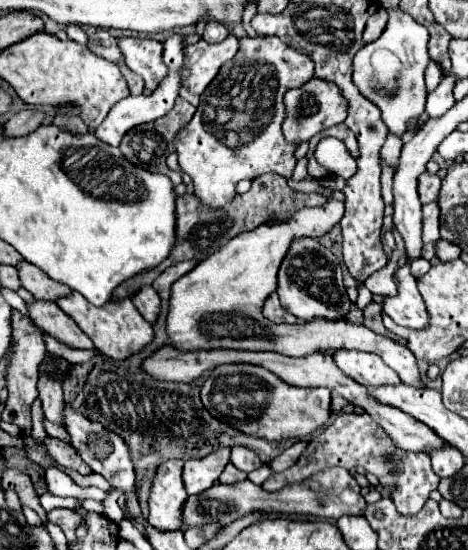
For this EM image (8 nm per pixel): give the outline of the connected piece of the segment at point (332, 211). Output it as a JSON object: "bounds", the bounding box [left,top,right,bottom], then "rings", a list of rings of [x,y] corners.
{"bounds":[166,198,426,388],"rings":[[[332,198],[324,206],[302,208],[302,210],[296,210],[294,214],[290,214],[288,218],[270,218],[268,222],[260,224],[254,230],[246,230],[244,234],[238,234],[236,238],[226,242],[216,254],[212,254],[204,262],[200,262],[184,278],[176,280],[176,286],[172,286],[170,314],[166,320],[166,330],[168,330],[168,336],[172,338],[172,346],[176,346],[180,350],[200,350],[200,348],[236,348],[236,350],[256,350],[256,352],[272,350],[272,352],[278,352],[284,356],[308,356],[308,354],[312,354],[316,350],[324,350],[324,348],[354,348],[354,350],[378,354],[392,370],[398,372],[398,376],[402,378],[402,382],[406,386],[426,388],[426,384],[420,378],[420,370],[418,370],[414,354],[406,346],[402,346],[386,336],[380,336],[380,334],[368,330],[366,326],[358,326],[348,320],[340,320],[340,322],[316,320],[310,324],[274,324],[262,316],[264,300],[276,291],[278,268],[280,268],[284,256],[288,254],[292,242],[298,238],[320,238],[320,236],[328,234],[332,230],[332,226],[340,222],[342,214],[344,214],[344,204]]]}

